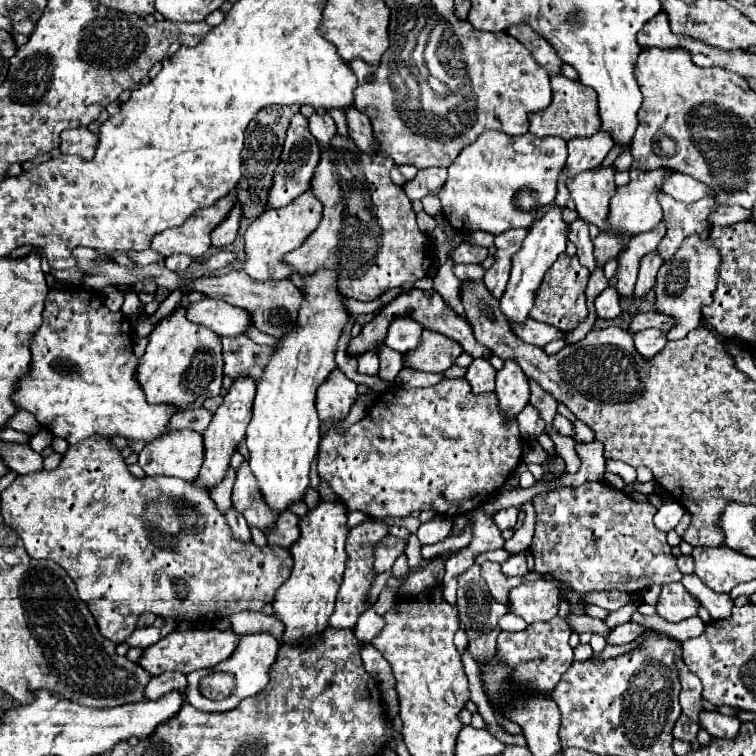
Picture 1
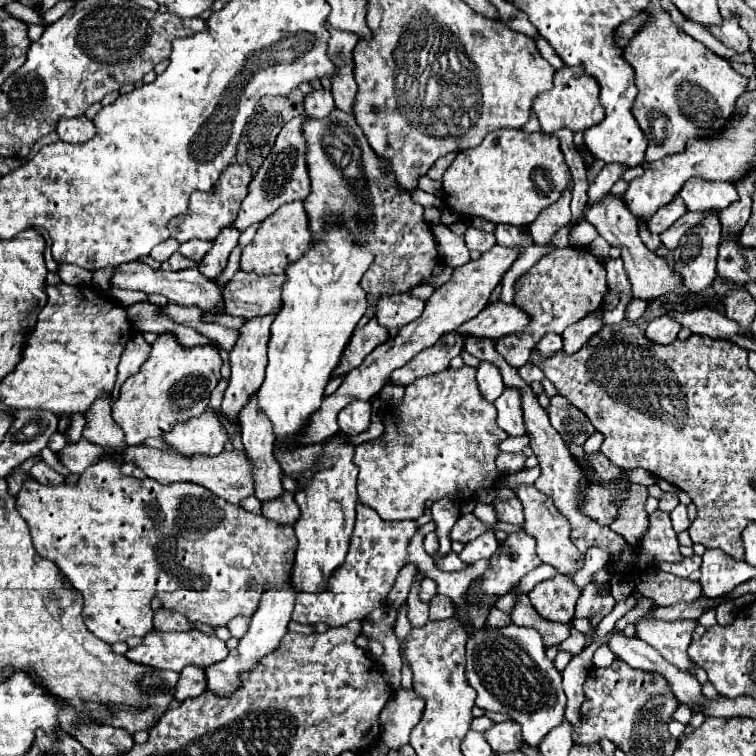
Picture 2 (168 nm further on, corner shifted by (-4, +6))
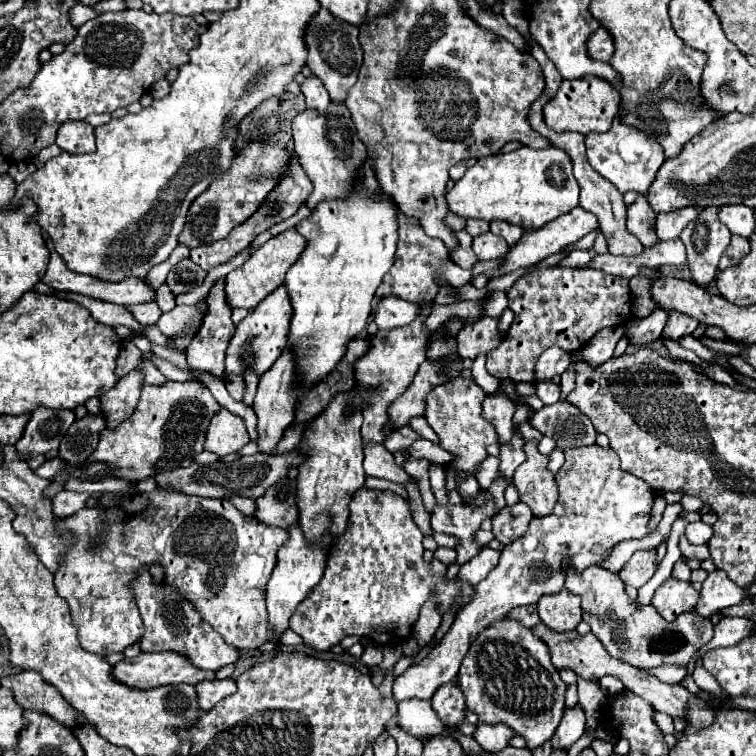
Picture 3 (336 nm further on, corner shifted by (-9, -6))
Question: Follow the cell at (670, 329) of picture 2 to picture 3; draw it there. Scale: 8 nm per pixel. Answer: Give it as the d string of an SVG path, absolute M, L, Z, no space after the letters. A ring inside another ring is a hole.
M669 312L669 320L665 324L663 336L677 342L679 338L689 336L697 326L699 326L699 322L691 316L683 316L683 312Z

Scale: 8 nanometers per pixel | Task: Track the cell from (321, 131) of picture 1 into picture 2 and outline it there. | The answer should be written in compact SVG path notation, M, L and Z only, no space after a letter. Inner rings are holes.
M314 90L310 96L304 98L304 110L306 110L306 118L326 118L330 116L330 112L334 110L334 100L330 90Z

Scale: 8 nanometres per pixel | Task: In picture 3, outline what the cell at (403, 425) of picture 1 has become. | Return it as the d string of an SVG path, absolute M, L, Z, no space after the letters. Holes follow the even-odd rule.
M461 376L433 388L427 396L425 418L427 418L429 426L441 438L441 446L455 454L455 460L451 460L451 464L447 466L447 490L455 488L455 474L459 470L475 474L477 464L487 458L485 448L489 444L497 444L495 428L491 424L487 424L487 420L483 420L483 414L481 414L483 400L485 400L485 392L471 378L461 378Z

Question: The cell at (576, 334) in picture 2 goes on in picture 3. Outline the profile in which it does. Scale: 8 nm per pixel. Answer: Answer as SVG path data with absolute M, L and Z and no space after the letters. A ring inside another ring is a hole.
M573 354L573 356L571 356L571 366L561 374L561 382L559 382L559 386L561 386L561 400L565 400L567 394L575 388L575 370L573 370L573 362L577 362L577 360L579 360L579 356Z

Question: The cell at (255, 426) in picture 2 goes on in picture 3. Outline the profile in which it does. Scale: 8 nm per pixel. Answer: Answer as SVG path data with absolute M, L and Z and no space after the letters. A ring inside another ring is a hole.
M283 352L279 360L259 378L253 410L257 414L257 430L259 430L257 446L261 448L261 452L271 452L277 446L277 442L283 438L285 428L289 428L291 422L295 420L295 386L291 384L295 376L291 376L291 372L295 372L295 364L291 364L291 356Z

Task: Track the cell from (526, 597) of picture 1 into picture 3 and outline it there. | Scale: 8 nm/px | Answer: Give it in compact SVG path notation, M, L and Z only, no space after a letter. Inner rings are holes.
M565 588L557 594L543 596L537 604L537 610L543 624L555 632L575 630L581 622L581 600L577 594L571 594Z

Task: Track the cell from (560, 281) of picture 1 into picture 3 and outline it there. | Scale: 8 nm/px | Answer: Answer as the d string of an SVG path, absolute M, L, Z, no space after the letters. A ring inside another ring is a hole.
M543 268L519 278L507 292L509 308L515 320L499 348L487 356L487 370L497 380L535 382L537 358L549 346L559 346L573 354L587 344L599 330L609 326L623 326L631 320L631 292L629 280L609 276L589 268Z

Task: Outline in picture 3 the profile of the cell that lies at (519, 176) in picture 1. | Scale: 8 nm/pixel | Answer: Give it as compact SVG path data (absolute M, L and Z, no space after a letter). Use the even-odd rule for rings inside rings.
M521 146L507 154L479 158L447 192L447 202L449 210L463 218L505 220L521 228L541 228L579 204L579 186L567 152L553 146L543 150Z

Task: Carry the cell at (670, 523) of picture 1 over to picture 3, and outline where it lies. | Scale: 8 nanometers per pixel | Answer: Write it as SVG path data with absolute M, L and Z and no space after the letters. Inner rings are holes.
M691 522L685 530L689 542L693 542L693 544L705 544L707 540L711 540L711 532L713 532L713 526L709 526L705 522Z

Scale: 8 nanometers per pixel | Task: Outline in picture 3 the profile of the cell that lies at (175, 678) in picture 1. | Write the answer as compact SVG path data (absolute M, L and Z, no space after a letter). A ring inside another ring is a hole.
M227 678L227 680L203 680L195 688L197 688L197 696L199 696L199 706L205 712L215 708L215 704L221 702L223 698L237 692L237 686L231 678Z

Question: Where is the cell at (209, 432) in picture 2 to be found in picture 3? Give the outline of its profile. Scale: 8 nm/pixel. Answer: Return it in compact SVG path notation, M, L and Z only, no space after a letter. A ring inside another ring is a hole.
M221 408L221 412L215 414L209 424L205 450L215 452L217 456L227 456L239 452L239 448L243 448L247 442L249 434L245 430L243 418Z

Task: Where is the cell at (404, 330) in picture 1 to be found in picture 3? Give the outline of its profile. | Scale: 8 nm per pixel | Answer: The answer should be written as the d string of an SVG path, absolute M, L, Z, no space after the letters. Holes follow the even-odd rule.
M395 296L381 298L375 310L375 324L379 330L391 330L391 328L401 328L413 322L419 314L419 306L399 300Z

